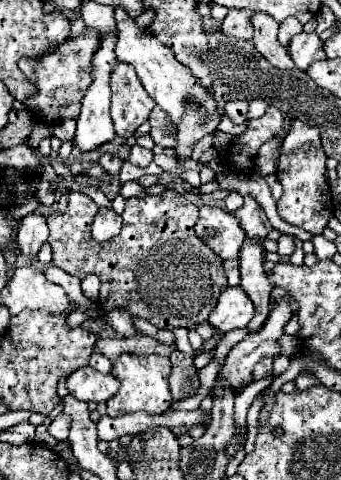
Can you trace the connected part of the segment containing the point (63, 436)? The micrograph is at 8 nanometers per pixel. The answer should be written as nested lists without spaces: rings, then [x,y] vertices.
[[[59,414],[59,416],[51,422],[51,426],[49,426],[49,434],[51,434],[55,440],[67,440],[69,426],[71,426],[71,418],[67,418],[67,414]]]

